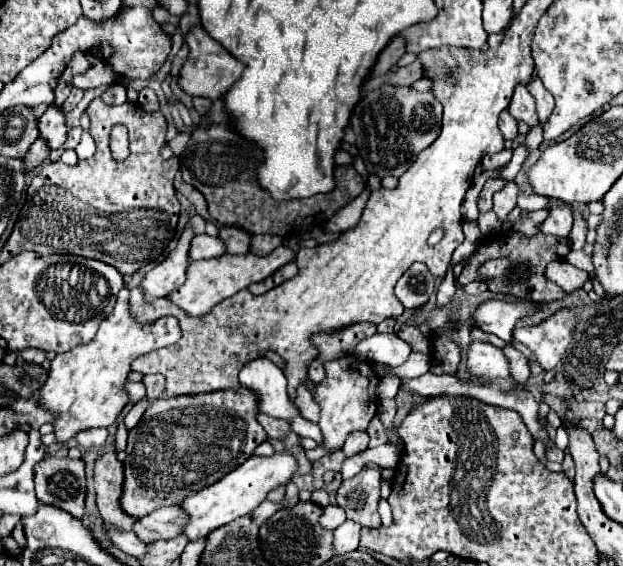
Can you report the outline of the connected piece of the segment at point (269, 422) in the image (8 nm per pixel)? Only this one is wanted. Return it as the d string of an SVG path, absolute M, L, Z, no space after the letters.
M259 414L259 422L265 426L265 432L269 434L269 438L285 438L285 434L289 432L289 424L285 420L277 420L267 414Z

